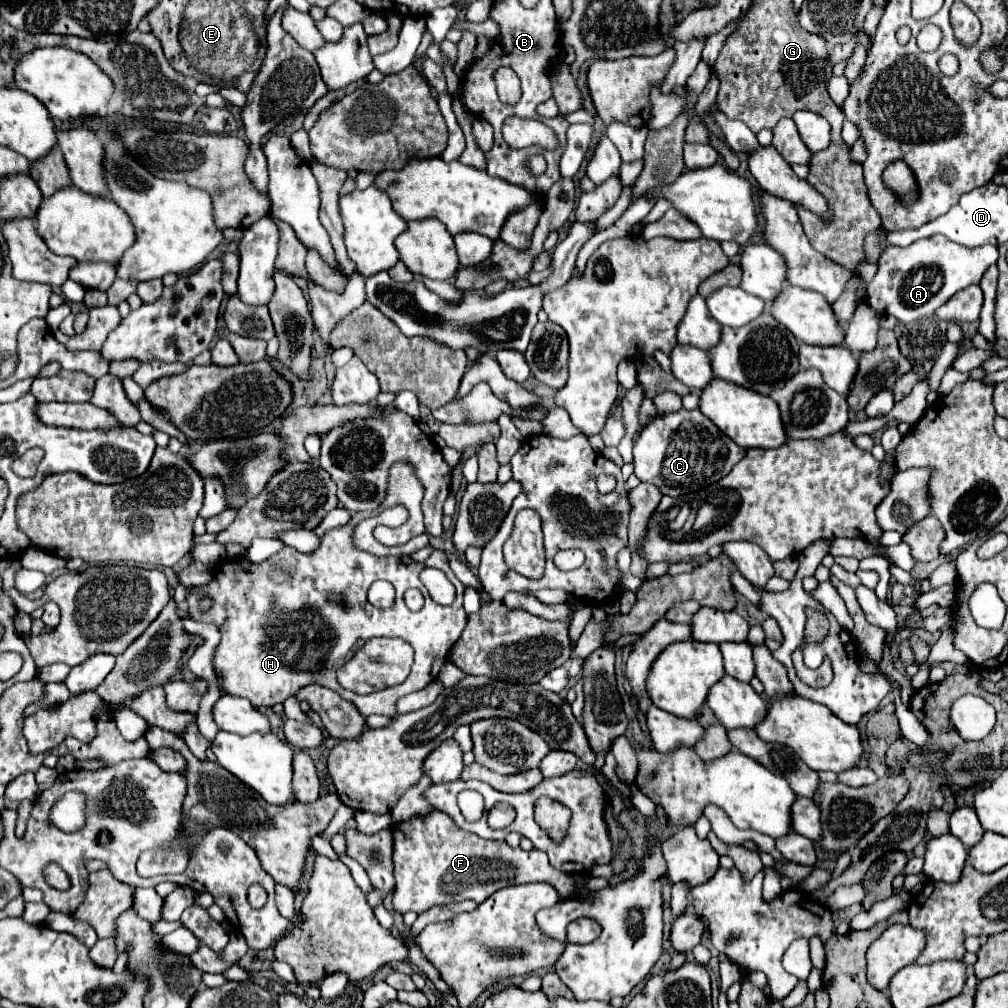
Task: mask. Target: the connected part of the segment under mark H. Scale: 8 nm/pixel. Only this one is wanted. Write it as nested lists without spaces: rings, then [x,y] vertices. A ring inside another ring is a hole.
[[[380,508],[354,514],[348,524],[326,532],[320,538],[320,546],[310,554],[284,546],[278,554],[260,564],[254,564],[244,556],[228,558],[216,566],[212,582],[190,588],[186,598],[190,620],[218,626],[222,636],[214,650],[214,670],[222,680],[224,692],[248,698],[254,708],[272,708],[292,696],[296,688],[320,684],[338,692],[344,700],[352,700],[362,716],[396,716],[398,698],[426,688],[438,676],[452,644],[466,626],[466,612],[462,606],[464,584],[448,568],[442,550],[436,550],[424,564],[404,564],[400,558],[378,558],[354,548],[350,540],[354,526],[378,512]],[[426,566],[440,568],[456,586],[456,600],[450,606],[436,604],[428,596],[428,590],[418,578],[420,570]],[[374,580],[388,580],[396,588],[396,600],[386,610],[372,606],[366,598]],[[408,588],[422,588],[426,598],[422,610],[412,612],[406,606],[404,592]],[[202,594],[210,594],[214,600],[214,606],[204,614],[198,610],[198,598]],[[330,594],[340,596],[342,602],[330,600]],[[374,636],[406,640],[414,648],[414,666],[400,686],[358,696],[336,682],[336,670]]]

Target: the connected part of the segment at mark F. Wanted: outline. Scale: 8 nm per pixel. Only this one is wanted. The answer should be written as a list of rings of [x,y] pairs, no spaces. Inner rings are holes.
[[[432,810],[424,818],[398,822],[392,826],[392,834],[396,878],[392,910],[398,914],[422,914],[432,906],[462,900],[474,900],[480,904],[496,890],[512,884],[546,882],[556,888],[560,898],[568,898],[576,892],[572,874],[552,868],[544,852],[524,852],[522,848],[510,848],[506,842],[484,840],[476,834],[464,832],[462,828],[456,828],[456,822],[440,810]]]

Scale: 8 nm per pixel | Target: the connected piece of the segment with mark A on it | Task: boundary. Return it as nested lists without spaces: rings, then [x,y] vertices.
[[[930,236],[906,248],[890,246],[878,260],[878,272],[868,284],[866,300],[878,314],[888,314],[898,318],[902,324],[910,324],[934,314],[936,308],[956,292],[978,284],[988,267],[996,264],[998,257],[996,246],[986,244],[980,248],[964,248],[944,236]]]

